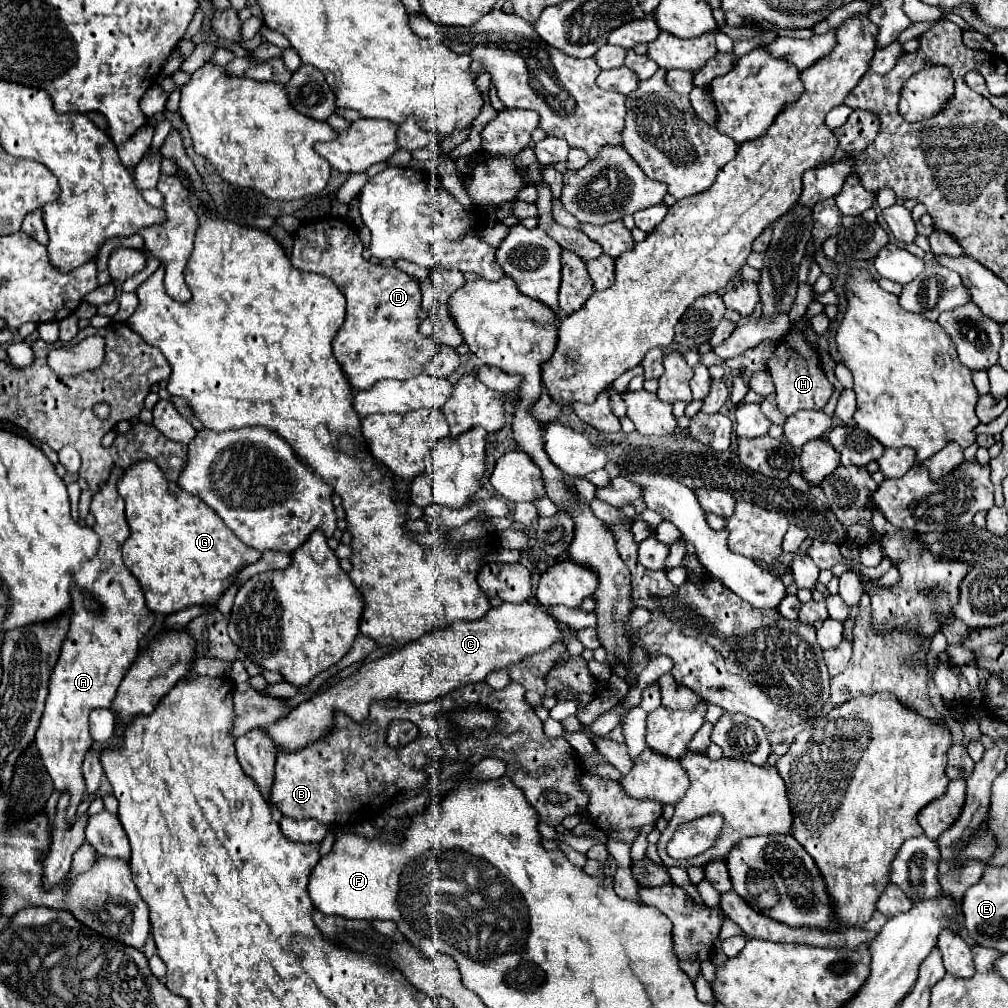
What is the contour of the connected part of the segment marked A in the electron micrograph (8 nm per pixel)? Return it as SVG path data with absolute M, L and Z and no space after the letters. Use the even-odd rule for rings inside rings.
M111 468L111 476L107 480L107 484L103 484L103 488L93 496L91 500L91 514L95 516L95 532L101 538L101 546L99 552L93 560L85 562L81 569L75 574L77 586L79 590L75 590L71 594L71 626L69 626L69 634L61 646L61 654L59 660L53 668L51 680L49 680L49 696L45 702L45 710L43 716L39 720L39 728L35 732L35 746L39 750L39 758L47 770L47 774L53 780L53 788L59 794L69 794L69 808L65 810L65 816L69 816L69 824L73 824L73 818L77 814L77 806L81 804L83 796L85 796L85 780L81 776L81 762L83 762L83 754L91 748L93 738L89 734L89 712L95 708L109 708L111 700L115 698L115 692L123 680L123 676L127 674L127 670L131 668L133 660L139 654L141 644L145 642L147 634L151 632L153 624L155 624L155 616L151 616L143 592L137 584L137 578L125 568L123 560L121 560L121 546L123 542L129 538L129 526L125 520L125 512L123 512L123 498L117 492L117 480L123 474L121 468ZM81 588L91 592L97 602L101 604L101 614L95 616L91 612L87 612L83 608L83 596L81 596Z

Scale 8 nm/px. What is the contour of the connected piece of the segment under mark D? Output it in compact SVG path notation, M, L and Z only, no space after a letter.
M325 218L299 226L293 240L291 264L297 270L331 278L347 298L347 316L333 340L333 356L353 390L369 388L383 378L407 380L425 372L439 344L419 332L421 288L413 276L395 266L365 260L357 232L341 218Z

